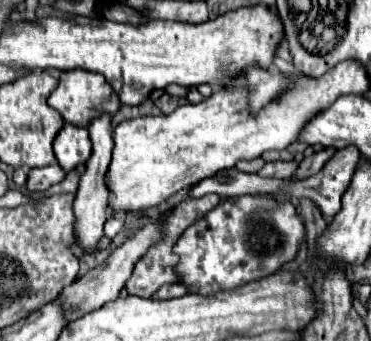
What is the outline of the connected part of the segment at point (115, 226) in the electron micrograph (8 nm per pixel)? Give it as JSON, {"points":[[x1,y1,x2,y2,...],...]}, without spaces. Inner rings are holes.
{"points":[[109,218,107,220,107,224,105,224,105,236,109,236,109,238,115,238,119,232,121,232,121,228,123,228,123,218]]}

